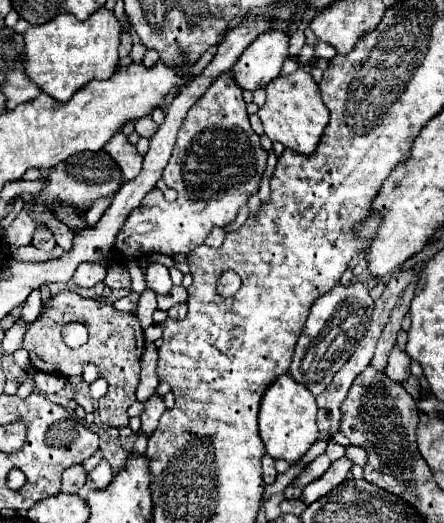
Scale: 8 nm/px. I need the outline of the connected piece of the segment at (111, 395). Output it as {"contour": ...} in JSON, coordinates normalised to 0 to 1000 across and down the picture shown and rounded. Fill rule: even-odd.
{"contour":[[[142,556],[106,572],[92,602],[56,618],[52,667],[65,671],[70,698],[83,709],[115,713],[128,721],[182,717],[196,694],[214,694],[223,702],[227,721],[245,728],[245,748],[223,763],[223,801],[250,816],[286,816],[291,793],[286,782],[309,763],[304,748],[313,736],[313,686],[322,675],[322,629],[309,614],[309,602],[268,595],[241,576],[196,572],[164,556]],[[155,618],[187,618],[200,633],[200,652],[178,667],[160,667],[142,652],[142,625]]]}

